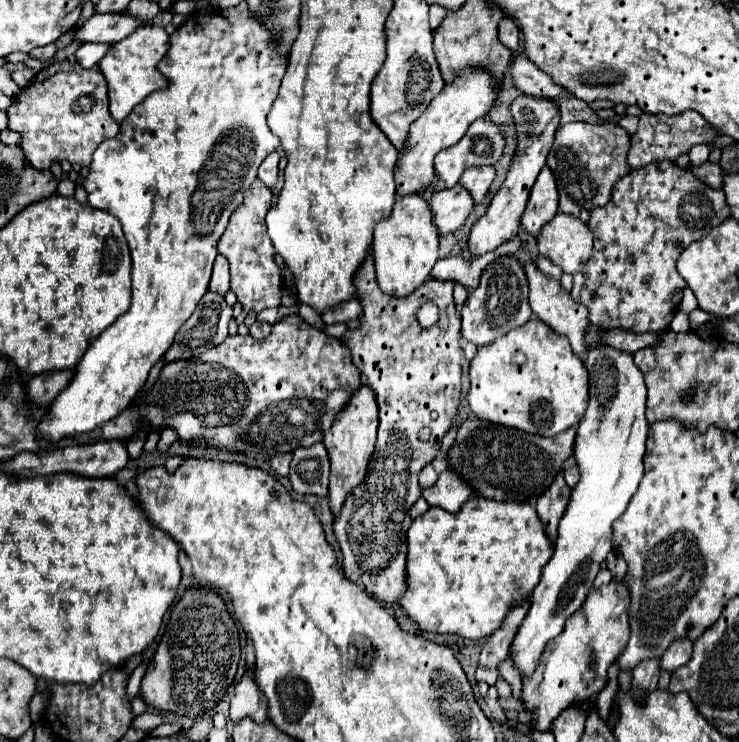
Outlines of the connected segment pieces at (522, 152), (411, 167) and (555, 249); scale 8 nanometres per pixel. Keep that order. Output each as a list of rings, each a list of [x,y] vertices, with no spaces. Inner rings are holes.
[[[519,96],[511,106],[511,114],[517,124],[519,146],[517,146],[517,152],[513,156],[513,162],[511,162],[511,168],[507,172],[503,186],[493,196],[489,210],[475,222],[475,226],[471,230],[471,236],[467,242],[467,250],[471,252],[471,256],[487,254],[487,252],[495,250],[499,244],[503,244],[519,234],[519,228],[521,228],[519,220],[521,220],[521,214],[527,206],[531,186],[535,184],[537,174],[547,160],[555,132],[559,128],[559,110],[555,108],[555,104],[551,100],[533,100],[533,96],[531,98]]]
[[[465,68],[455,76],[451,84],[445,84],[445,88],[431,100],[429,108],[419,116],[419,120],[411,124],[407,146],[399,152],[395,168],[395,184],[399,196],[419,192],[433,182],[435,154],[451,144],[457,144],[477,118],[487,116],[497,98],[497,84],[497,78],[485,68]]]
[[[557,212],[537,234],[539,254],[561,266],[563,272],[573,274],[591,256],[593,234],[577,216]]]

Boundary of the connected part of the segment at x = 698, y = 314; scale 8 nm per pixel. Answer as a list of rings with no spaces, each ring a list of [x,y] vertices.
[[[697,308],[689,314],[690,326],[695,329],[701,325],[708,325],[710,323],[711,315],[703,310]]]

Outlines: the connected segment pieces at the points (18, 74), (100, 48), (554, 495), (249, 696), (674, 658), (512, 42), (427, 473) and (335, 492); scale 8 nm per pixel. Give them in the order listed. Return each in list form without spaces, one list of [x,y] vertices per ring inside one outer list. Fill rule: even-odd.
[[[21,68],[21,70],[11,72],[11,78],[19,88],[25,88],[25,84],[29,84],[29,80],[33,78],[33,72],[29,68]]]
[[[83,43],[75,52],[75,58],[82,67],[89,69],[101,60],[111,48],[111,44],[107,43]]]
[[[563,474],[557,476],[557,480],[545,490],[545,494],[537,500],[537,516],[541,518],[543,526],[545,526],[545,534],[549,536],[551,542],[555,542],[557,538],[557,524],[563,518],[567,504],[569,504],[569,496],[571,490],[563,480]]]
[[[245,670],[231,698],[231,720],[237,722],[243,716],[253,716],[253,720],[257,722],[265,722],[267,718],[265,698],[261,696],[261,690],[257,688],[255,672],[249,672],[249,670]]]
[[[675,640],[661,658],[661,670],[675,672],[677,668],[685,666],[691,660],[691,652],[693,652],[691,640]]]
[[[503,18],[499,22],[499,40],[511,50],[515,52],[519,48],[519,28],[511,18]]]
[[[427,464],[427,466],[421,470],[421,474],[419,474],[419,486],[421,486],[421,488],[429,488],[429,486],[433,486],[435,482],[437,482],[437,472],[433,470],[431,464]]]
[[[361,384],[357,388],[357,392],[353,392],[353,396],[349,398],[349,404],[345,404],[345,410],[339,412],[333,426],[325,432],[323,442],[325,442],[325,448],[329,452],[329,460],[331,460],[329,502],[331,502],[331,510],[335,516],[341,510],[341,504],[345,502],[345,496],[357,484],[361,484],[361,480],[365,478],[365,470],[367,470],[369,458],[371,458],[373,448],[375,448],[377,424],[379,424],[379,418],[377,418],[375,392],[371,390],[369,384]]]

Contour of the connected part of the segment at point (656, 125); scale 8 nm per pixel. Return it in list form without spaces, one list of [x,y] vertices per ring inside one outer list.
[[[685,110],[675,116],[653,116],[653,114],[641,114],[639,116],[639,128],[631,138],[631,150],[629,150],[629,164],[631,168],[641,168],[651,164],[653,160],[677,160],[679,154],[685,154],[695,144],[709,144],[717,136],[715,128],[697,112]]]

